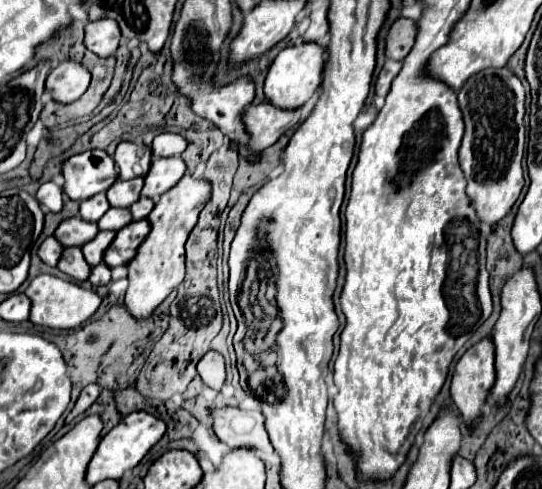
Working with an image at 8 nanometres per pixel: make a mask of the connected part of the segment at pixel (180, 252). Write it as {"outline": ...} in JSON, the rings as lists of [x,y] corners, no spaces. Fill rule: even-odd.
{"outline":[[[182,177],[176,187],[172,187],[168,193],[160,197],[152,213],[148,215],[148,221],[152,225],[152,231],[144,239],[144,243],[138,247],[136,257],[126,265],[128,267],[128,291],[126,291],[126,307],[136,317],[148,317],[184,279],[184,243],[194,229],[200,211],[204,209],[206,201],[212,195],[212,183],[204,177]]]}

